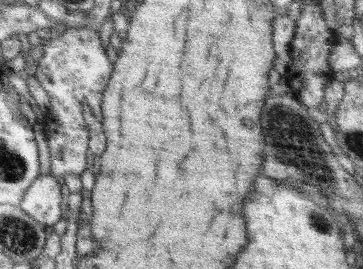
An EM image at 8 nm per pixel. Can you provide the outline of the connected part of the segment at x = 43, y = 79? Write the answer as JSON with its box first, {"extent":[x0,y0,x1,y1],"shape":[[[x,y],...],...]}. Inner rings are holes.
{"extent":[35,27,112,179],"shape":[[[86,27],[68,28],[63,34],[58,35],[56,38],[49,39],[47,44],[42,46],[43,55],[37,59],[38,65],[35,73],[35,78],[38,83],[46,90],[50,99],[50,108],[48,115],[56,123],[56,127],[52,125],[50,131],[57,131],[57,135],[60,138],[60,145],[58,145],[58,157],[52,155],[52,176],[62,179],[67,174],[76,174],[81,176],[86,169],[86,153],[88,153],[88,129],[86,129],[85,119],[83,116],[83,103],[88,105],[92,110],[96,119],[102,123],[100,119],[100,105],[103,105],[102,91],[107,89],[108,79],[110,79],[110,73],[112,73],[112,65],[102,49],[102,43],[100,43],[100,37],[98,37],[99,31],[88,29]]]}

